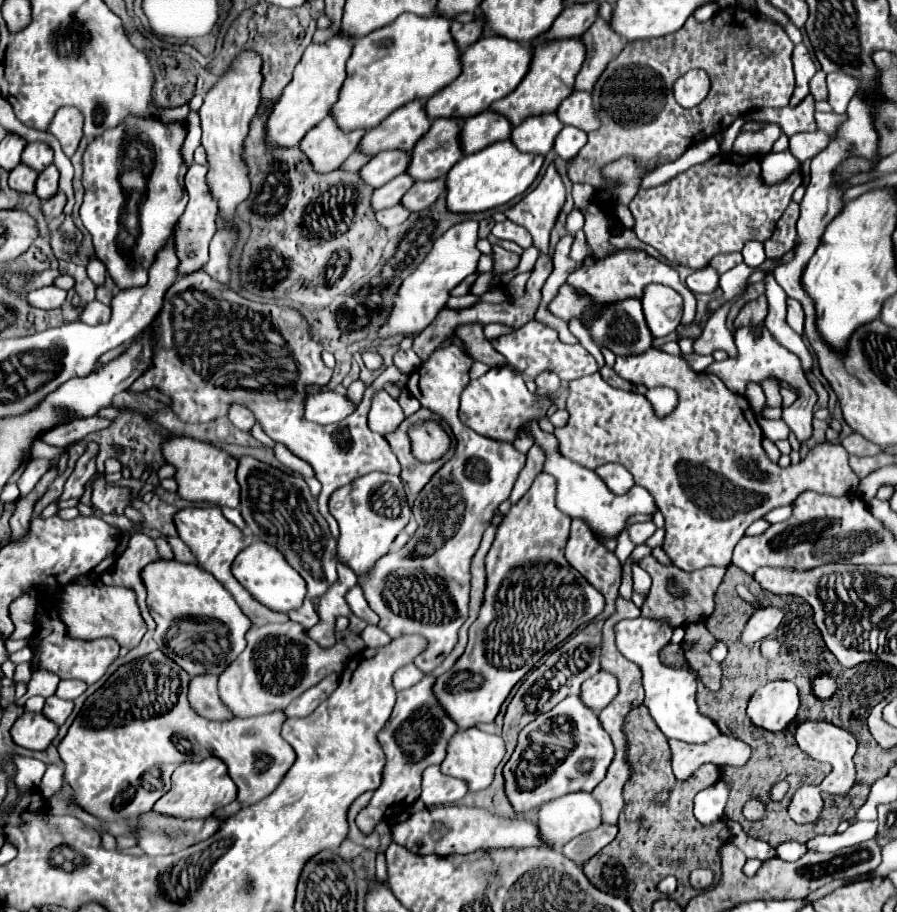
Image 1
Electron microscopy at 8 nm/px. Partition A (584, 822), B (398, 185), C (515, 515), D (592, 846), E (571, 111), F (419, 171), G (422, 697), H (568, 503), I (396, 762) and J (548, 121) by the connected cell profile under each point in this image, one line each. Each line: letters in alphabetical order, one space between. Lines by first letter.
A
B
C
D
E
F
G I
H
J

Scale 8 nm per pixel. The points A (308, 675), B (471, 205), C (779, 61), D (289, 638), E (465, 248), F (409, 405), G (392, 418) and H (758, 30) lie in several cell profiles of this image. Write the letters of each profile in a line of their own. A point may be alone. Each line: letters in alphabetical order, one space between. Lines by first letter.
A D
B
C H
E
F
G

